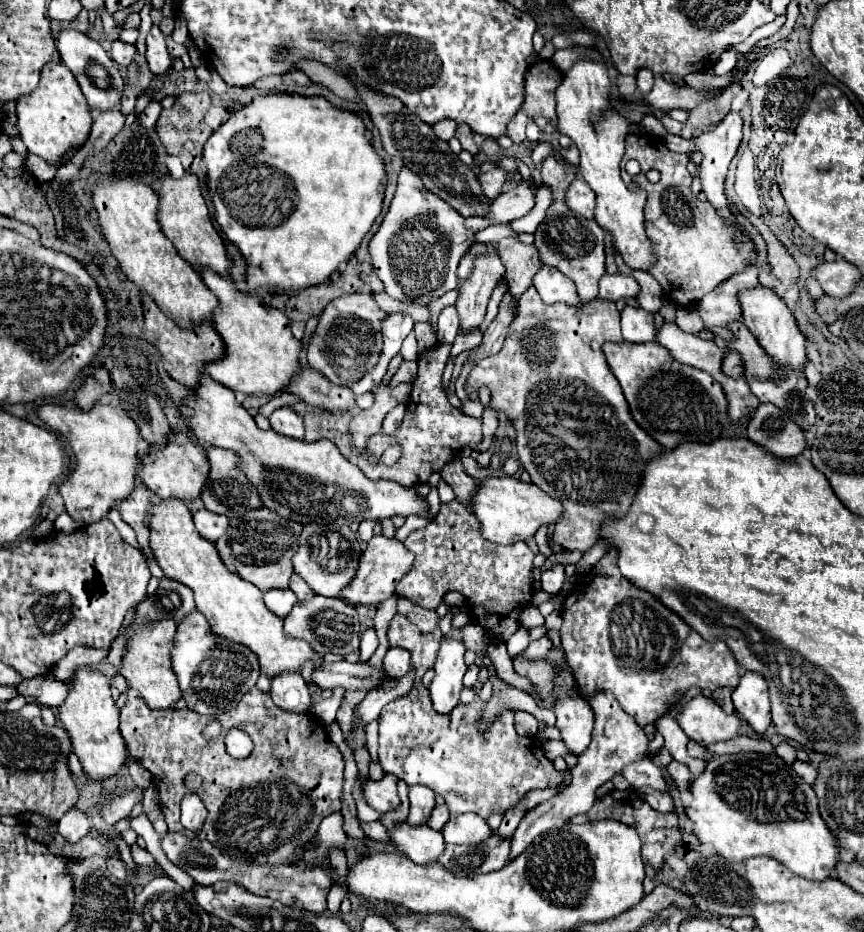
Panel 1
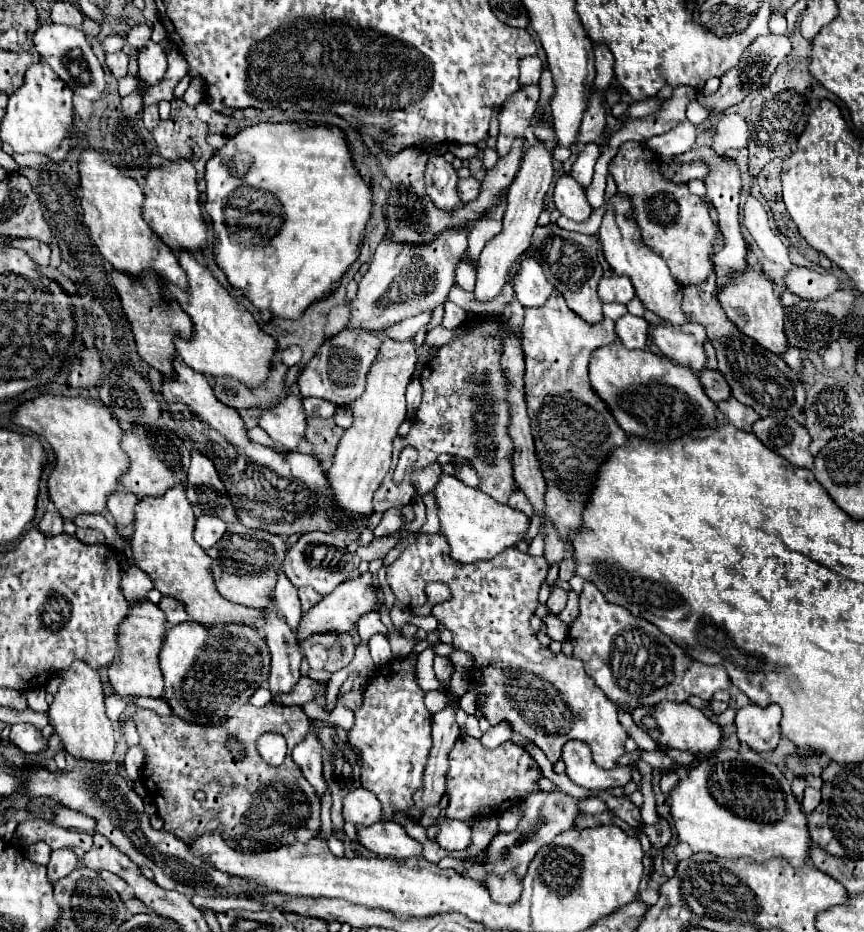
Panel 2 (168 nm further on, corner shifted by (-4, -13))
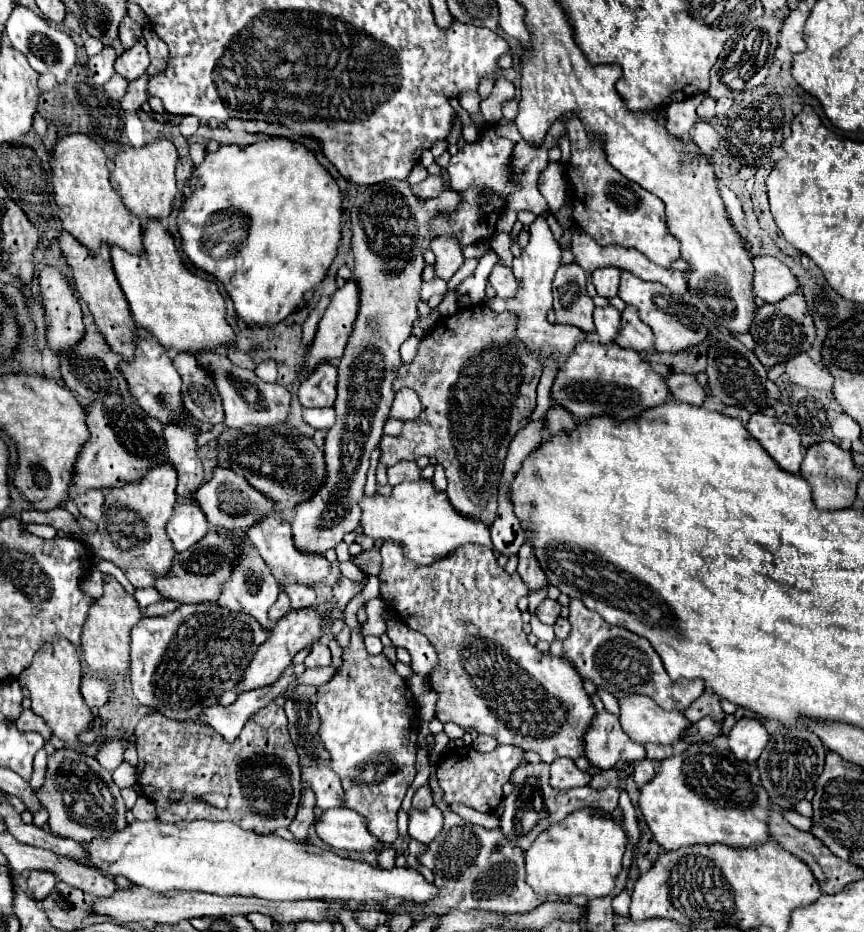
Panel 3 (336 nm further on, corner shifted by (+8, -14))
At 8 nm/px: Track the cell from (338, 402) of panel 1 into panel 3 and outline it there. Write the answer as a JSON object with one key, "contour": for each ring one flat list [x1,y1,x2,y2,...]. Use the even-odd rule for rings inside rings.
{"contour":[[175,354,173,366,181,374,183,380,183,398,189,400,189,412,201,424,221,424,223,408,217,388,211,382,209,372,197,364,193,354]]}

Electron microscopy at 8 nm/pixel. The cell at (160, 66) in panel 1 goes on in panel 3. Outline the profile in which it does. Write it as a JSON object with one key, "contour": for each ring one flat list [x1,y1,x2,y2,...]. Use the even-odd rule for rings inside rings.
{"contour":[[139,42,133,48,125,50,115,60,115,72,121,74,123,78,127,78,129,82,137,80,139,76,143,76,147,66,149,66,149,54,147,54,145,44,139,44]]}

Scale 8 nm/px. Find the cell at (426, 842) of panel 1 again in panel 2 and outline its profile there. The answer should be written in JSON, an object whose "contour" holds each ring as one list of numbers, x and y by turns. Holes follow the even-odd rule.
{"contour":[[381,821,371,827,357,827,359,843,369,851,391,857,391,859,411,859,423,857,423,845,407,835,407,831,395,821]]}

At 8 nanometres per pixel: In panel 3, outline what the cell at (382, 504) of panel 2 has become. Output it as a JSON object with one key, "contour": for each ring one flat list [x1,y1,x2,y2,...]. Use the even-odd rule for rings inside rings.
{"contour":[[477,304,443,318,445,320,439,320,431,334,421,338,415,358,409,364,401,364,397,372,397,384,393,384,393,390,415,390,423,410,419,418,403,422,399,436,381,438,379,462,389,468,401,460,415,460,419,456,437,458,449,478,447,494,453,508,465,516,471,516,471,520,491,526,497,518,499,478,509,442,529,422,529,416,535,410,535,390,541,378,541,362,537,362,525,344,517,340,517,316,513,312,495,314,487,306]]}

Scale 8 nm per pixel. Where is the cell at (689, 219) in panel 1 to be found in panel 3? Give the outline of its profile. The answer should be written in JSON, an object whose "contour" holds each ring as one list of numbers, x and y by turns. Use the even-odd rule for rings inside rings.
{"contour":[[573,114,567,122,567,134,571,140,571,160,565,168,569,186,573,188,573,218,581,232,587,232,597,240,597,244,619,244,643,252,651,262,669,268,673,260,679,258,679,242,669,234,665,226,665,206,663,202,629,182,621,176,605,158,601,146,587,138,583,122]]}

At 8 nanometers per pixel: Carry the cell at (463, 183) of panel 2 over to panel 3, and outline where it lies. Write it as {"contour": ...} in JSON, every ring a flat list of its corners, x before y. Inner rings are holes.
{"contour":[[427,176,427,180,411,188,413,188,413,194,419,198,435,198,445,190,445,182,439,176]]}

